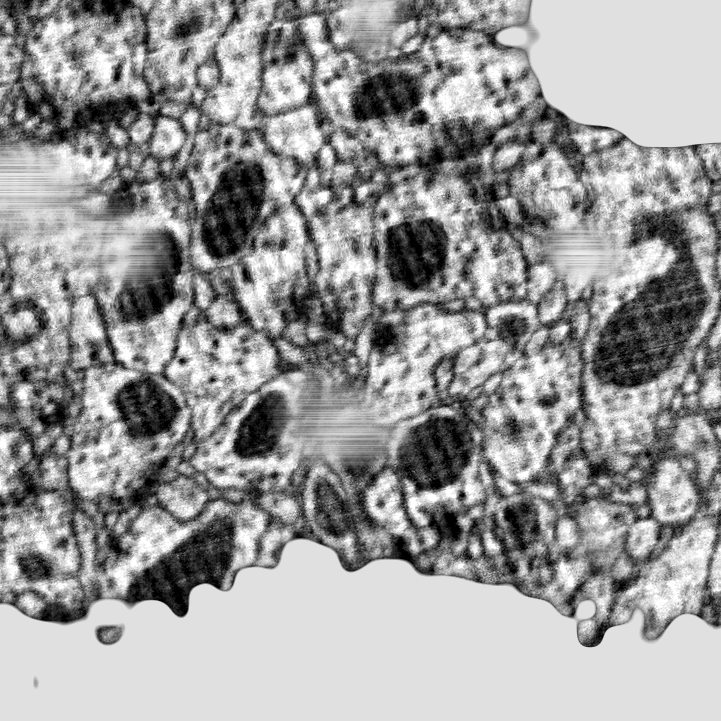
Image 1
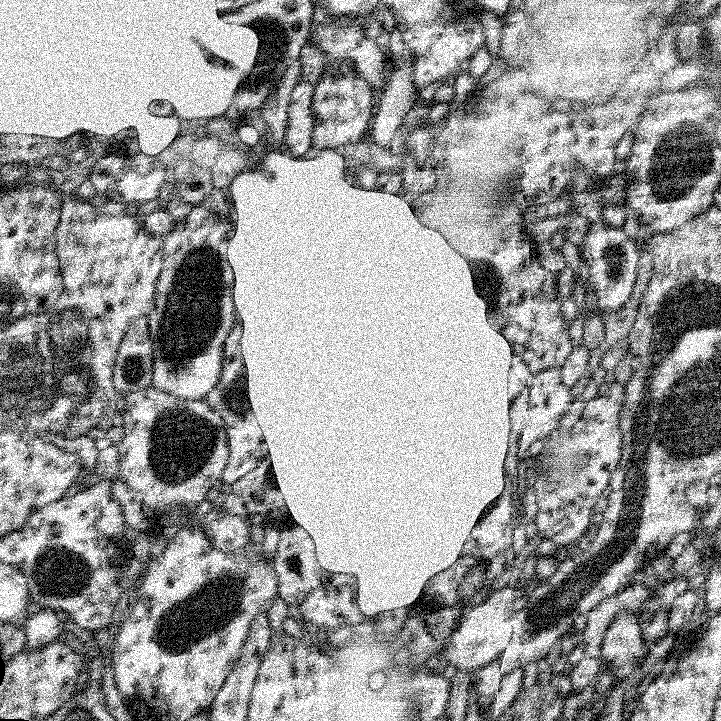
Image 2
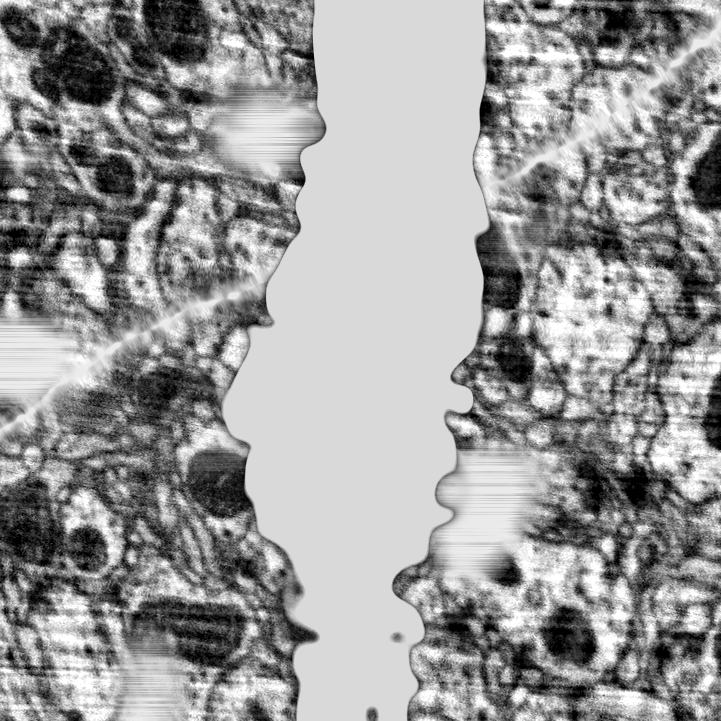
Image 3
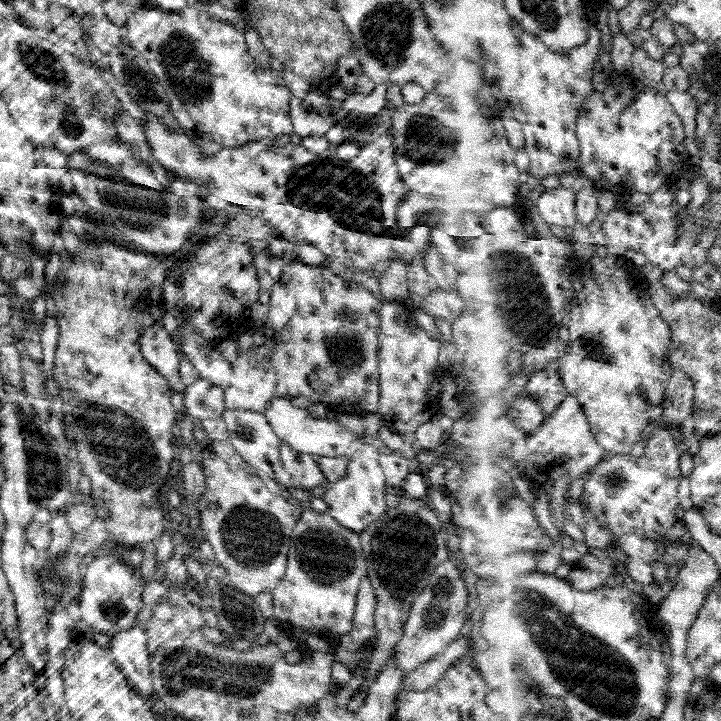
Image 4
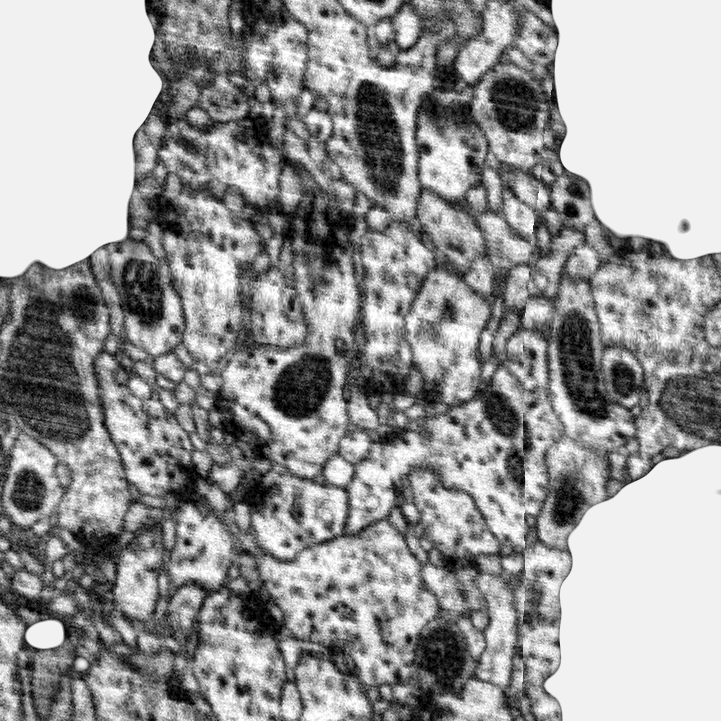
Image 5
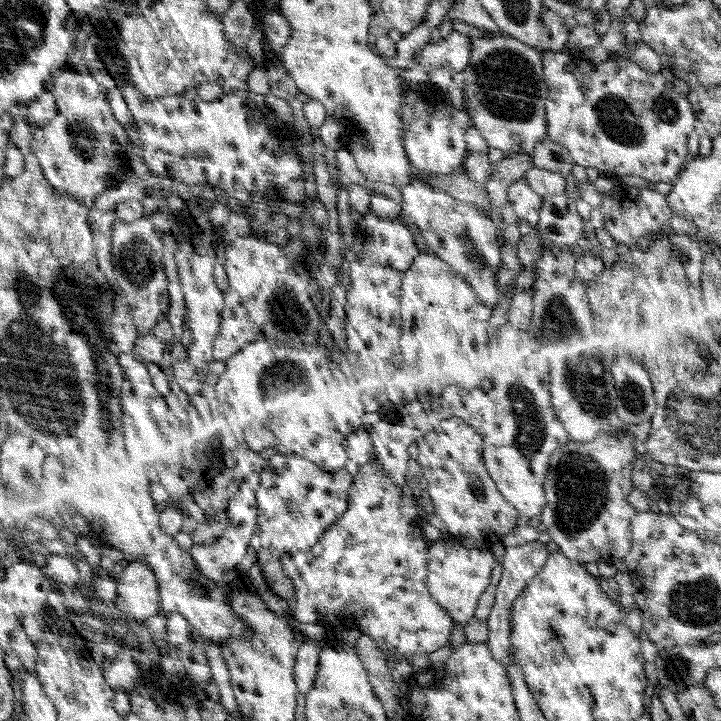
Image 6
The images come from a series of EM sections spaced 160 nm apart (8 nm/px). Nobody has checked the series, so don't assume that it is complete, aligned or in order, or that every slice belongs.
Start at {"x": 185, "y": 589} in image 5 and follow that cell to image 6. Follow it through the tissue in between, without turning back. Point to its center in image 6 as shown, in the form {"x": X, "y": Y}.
{"x": 216, "y": 559}

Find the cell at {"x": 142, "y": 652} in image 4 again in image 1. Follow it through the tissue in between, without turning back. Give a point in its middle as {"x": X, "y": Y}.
{"x": 643, "y": 536}

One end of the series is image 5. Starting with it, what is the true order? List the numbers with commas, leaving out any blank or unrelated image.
5, 6, 2, 1, 4, 3

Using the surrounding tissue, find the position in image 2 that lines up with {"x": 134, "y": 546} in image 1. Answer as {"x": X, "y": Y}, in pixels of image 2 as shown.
{"x": 163, "y": 565}

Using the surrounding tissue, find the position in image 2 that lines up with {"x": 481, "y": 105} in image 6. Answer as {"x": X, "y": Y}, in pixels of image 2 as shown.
{"x": 283, "y": 79}

